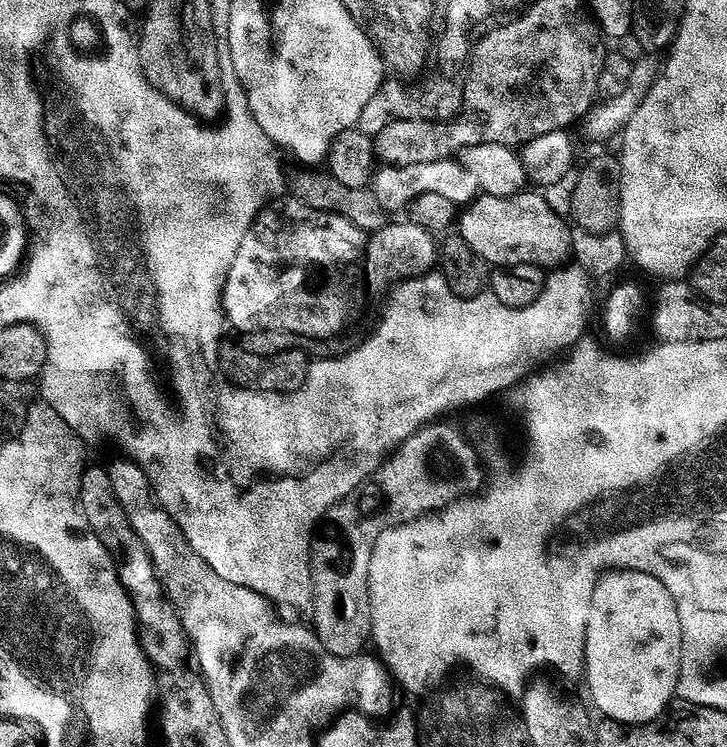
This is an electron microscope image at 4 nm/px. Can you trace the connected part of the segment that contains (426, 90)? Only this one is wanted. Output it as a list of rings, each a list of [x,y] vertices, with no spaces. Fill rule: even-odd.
[[[418,51],[418,60],[420,60],[418,68],[425,68],[428,65],[428,70],[424,70],[424,74],[420,78],[422,82],[418,82],[418,86],[410,86],[410,88],[392,86],[390,94],[384,94],[379,89],[370,102],[366,102],[365,109],[359,115],[357,128],[360,132],[375,136],[386,123],[392,120],[440,123],[451,120],[460,105],[460,87],[456,85],[448,64],[430,62],[421,51]]]

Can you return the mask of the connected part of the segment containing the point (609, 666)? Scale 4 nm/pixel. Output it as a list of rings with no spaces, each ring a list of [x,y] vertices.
[[[613,567],[597,579],[590,598],[582,676],[588,679],[588,692],[601,717],[634,725],[658,720],[665,715],[667,708],[664,707],[676,696],[682,649],[684,643],[676,603],[670,598],[670,590],[666,590],[658,578],[633,568]]]

